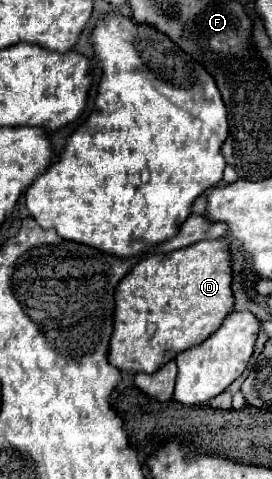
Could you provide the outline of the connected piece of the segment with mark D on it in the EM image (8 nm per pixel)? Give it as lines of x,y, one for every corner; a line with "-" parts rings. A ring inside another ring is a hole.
224,238
220,240
204,240
200,244
192,244
188,248
174,250
170,254
150,254
142,258
116,286
114,294
114,330
108,344
108,362
116,366
120,372
156,372
162,364
172,360
178,352
188,350
200,344
204,338
214,332
224,314
232,310
232,268
230,254

